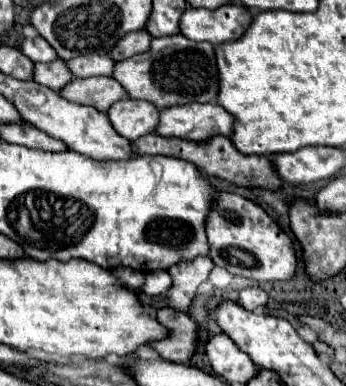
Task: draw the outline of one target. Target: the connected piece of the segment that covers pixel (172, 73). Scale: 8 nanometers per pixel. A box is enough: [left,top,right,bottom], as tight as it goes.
[113,34,217,108]

